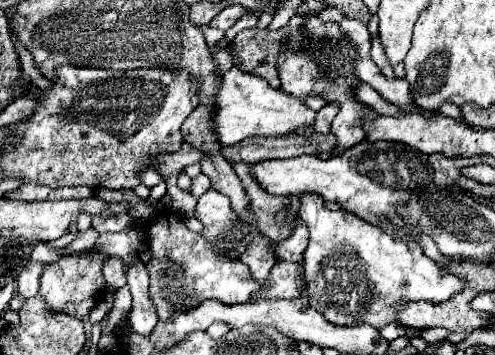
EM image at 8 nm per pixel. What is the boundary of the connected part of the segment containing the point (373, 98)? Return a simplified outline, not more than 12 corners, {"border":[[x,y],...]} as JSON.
{"border":[[355,85],[353,97],[377,113],[397,115],[371,85]]}

